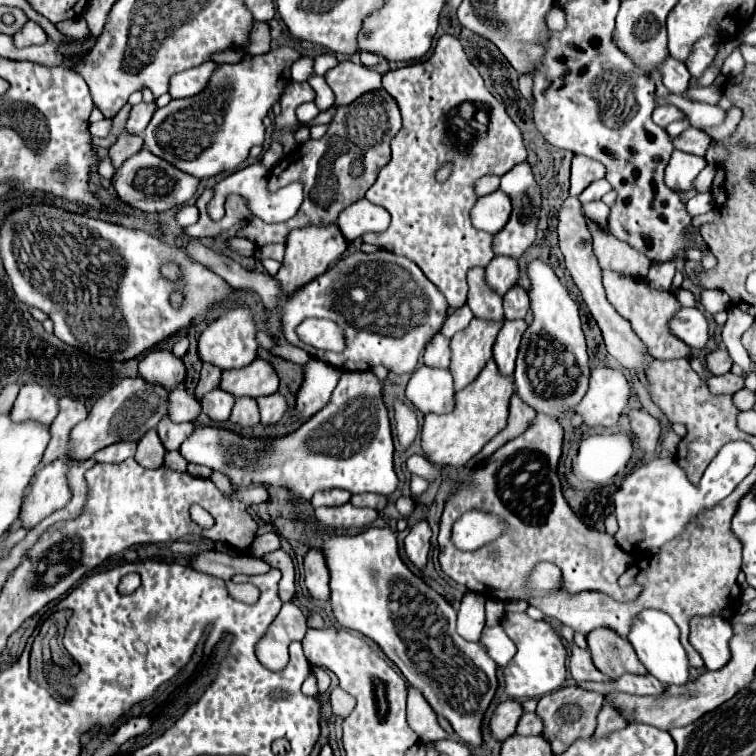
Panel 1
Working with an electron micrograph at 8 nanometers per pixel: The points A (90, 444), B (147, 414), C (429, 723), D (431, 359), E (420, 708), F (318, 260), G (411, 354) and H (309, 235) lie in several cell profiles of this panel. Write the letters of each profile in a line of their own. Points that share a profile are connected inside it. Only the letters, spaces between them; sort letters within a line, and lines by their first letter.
A B
C E
D
F H
G

